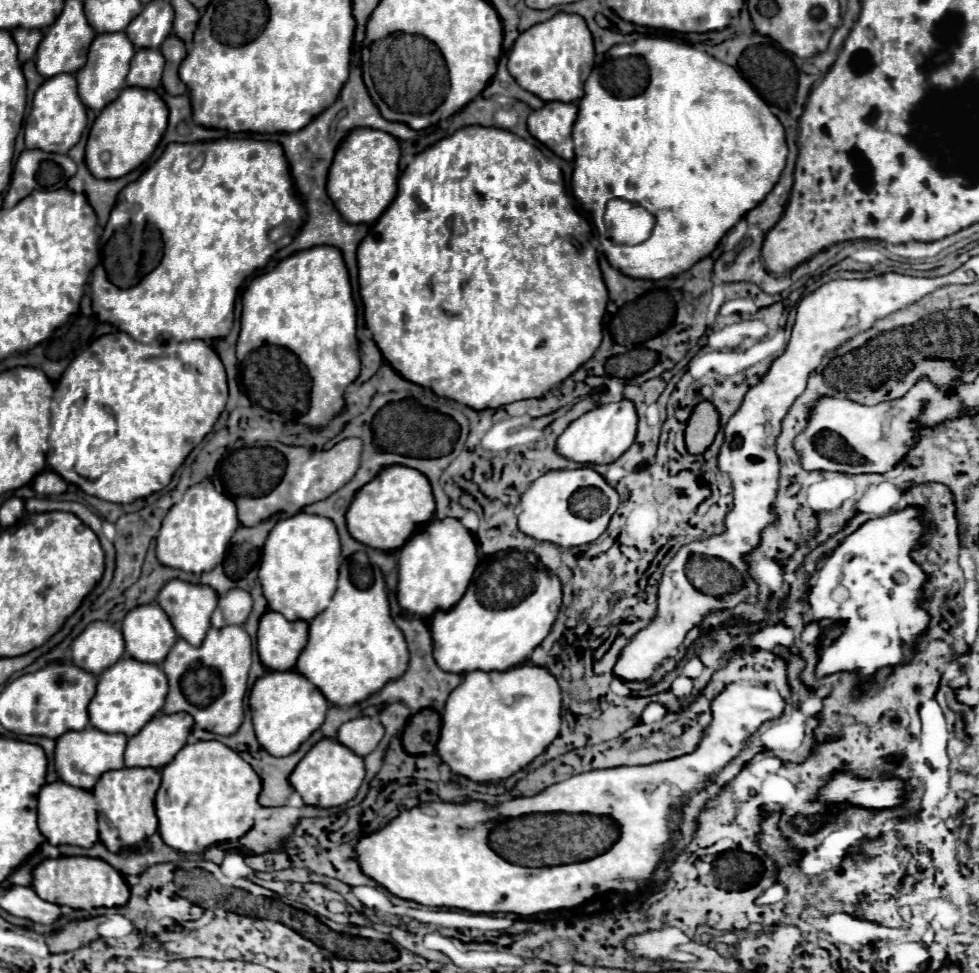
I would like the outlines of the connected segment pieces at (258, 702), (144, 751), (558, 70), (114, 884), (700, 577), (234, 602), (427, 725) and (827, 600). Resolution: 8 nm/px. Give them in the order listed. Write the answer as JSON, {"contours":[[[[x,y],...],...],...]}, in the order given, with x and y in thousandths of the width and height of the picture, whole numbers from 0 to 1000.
{"contours":[[[[272,690],[264,696],[255,710],[255,733],[264,764],[282,778],[300,774],[323,751],[333,737],[335,720],[311,694],[304,690]]],[[[161,733],[157,739],[153,739],[143,749],[143,753],[139,753],[137,757],[131,760],[129,774],[127,774],[129,788],[155,788],[155,790],[165,790],[190,766],[196,745],[198,745],[198,739],[192,733],[176,733],[176,735]]],[[[568,13],[556,24],[547,24],[527,40],[521,59],[519,73],[527,85],[552,100],[554,104],[586,106],[597,98],[597,83],[607,69],[607,42],[599,22],[592,15]]],[[[61,881],[45,883],[39,887],[33,897],[33,914],[51,928],[69,930],[74,934],[92,934],[92,932],[123,932],[133,924],[133,914],[127,901],[104,883],[94,881]]],[[[707,568],[699,581],[701,595],[721,612],[740,612],[746,605],[756,605],[758,599],[746,581],[733,572]]],[[[235,605],[223,616],[223,624],[217,630],[217,644],[247,642],[257,628],[257,612],[249,605]]],[[[431,729],[417,739],[411,753],[411,766],[419,776],[443,774],[449,755],[449,733],[443,729]]],[[[923,521],[923,525],[885,535],[842,575],[829,593],[823,622],[831,632],[829,640],[838,642],[844,636],[854,636],[860,642],[860,651],[848,663],[838,665],[836,698],[850,692],[872,692],[876,696],[872,718],[876,718],[878,704],[889,702],[897,688],[917,686],[932,677],[932,665],[936,665],[936,657],[940,657],[940,651],[944,653],[950,640],[950,632],[942,622],[948,591],[932,575],[932,566],[940,562],[942,552],[940,525]]]]}

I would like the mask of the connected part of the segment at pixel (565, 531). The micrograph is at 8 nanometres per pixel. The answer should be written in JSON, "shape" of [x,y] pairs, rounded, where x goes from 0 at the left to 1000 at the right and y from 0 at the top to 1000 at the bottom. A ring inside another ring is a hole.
{"shape":[[[605,480],[568,482],[550,490],[533,507],[529,519],[529,542],[533,548],[550,556],[562,556],[572,562],[590,562],[605,558],[619,546],[631,519],[633,511],[629,503],[623,501]]]}

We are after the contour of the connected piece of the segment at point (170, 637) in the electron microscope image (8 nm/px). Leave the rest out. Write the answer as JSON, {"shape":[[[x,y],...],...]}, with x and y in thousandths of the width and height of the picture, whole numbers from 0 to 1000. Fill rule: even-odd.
{"shape":[[[147,620],[129,630],[125,638],[129,671],[149,681],[165,681],[182,657],[172,632],[161,620]]]}

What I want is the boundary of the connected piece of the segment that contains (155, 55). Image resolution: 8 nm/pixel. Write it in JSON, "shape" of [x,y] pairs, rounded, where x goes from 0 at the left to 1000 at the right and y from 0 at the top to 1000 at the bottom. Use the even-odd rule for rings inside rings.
{"shape":[[[163,50],[159,52],[139,52],[135,59],[135,69],[131,73],[129,87],[133,89],[147,89],[147,91],[161,91],[168,71],[168,59]]]}

